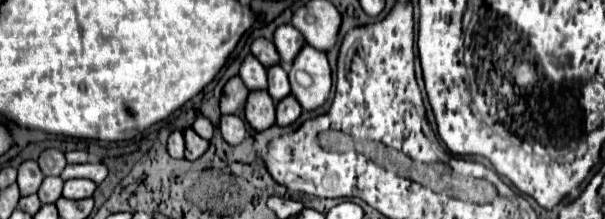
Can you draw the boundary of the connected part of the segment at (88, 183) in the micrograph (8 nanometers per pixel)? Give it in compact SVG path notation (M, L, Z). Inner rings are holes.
M66 180L66 182L64 182L62 196L64 196L64 198L80 200L80 198L92 196L94 190L96 190L96 184L94 184L92 180Z

